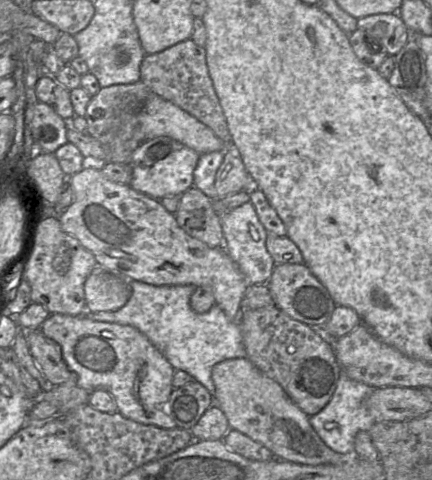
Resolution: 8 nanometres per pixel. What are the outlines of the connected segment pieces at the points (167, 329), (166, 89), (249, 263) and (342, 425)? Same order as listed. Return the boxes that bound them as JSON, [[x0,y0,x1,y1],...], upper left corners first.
[[79,281,246,397],[140,39,231,145],[220,202,276,285],[309,370,376,455]]

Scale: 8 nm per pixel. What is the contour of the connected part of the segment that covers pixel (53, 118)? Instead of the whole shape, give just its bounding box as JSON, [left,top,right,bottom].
[25,102,68,154]

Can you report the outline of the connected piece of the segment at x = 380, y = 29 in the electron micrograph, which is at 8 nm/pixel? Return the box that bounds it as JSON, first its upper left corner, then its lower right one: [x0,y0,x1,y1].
[357,12,412,56]

